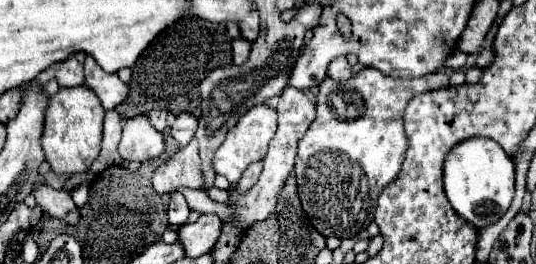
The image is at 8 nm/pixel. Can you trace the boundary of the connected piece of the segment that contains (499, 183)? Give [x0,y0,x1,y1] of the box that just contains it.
[443,137,515,229]

